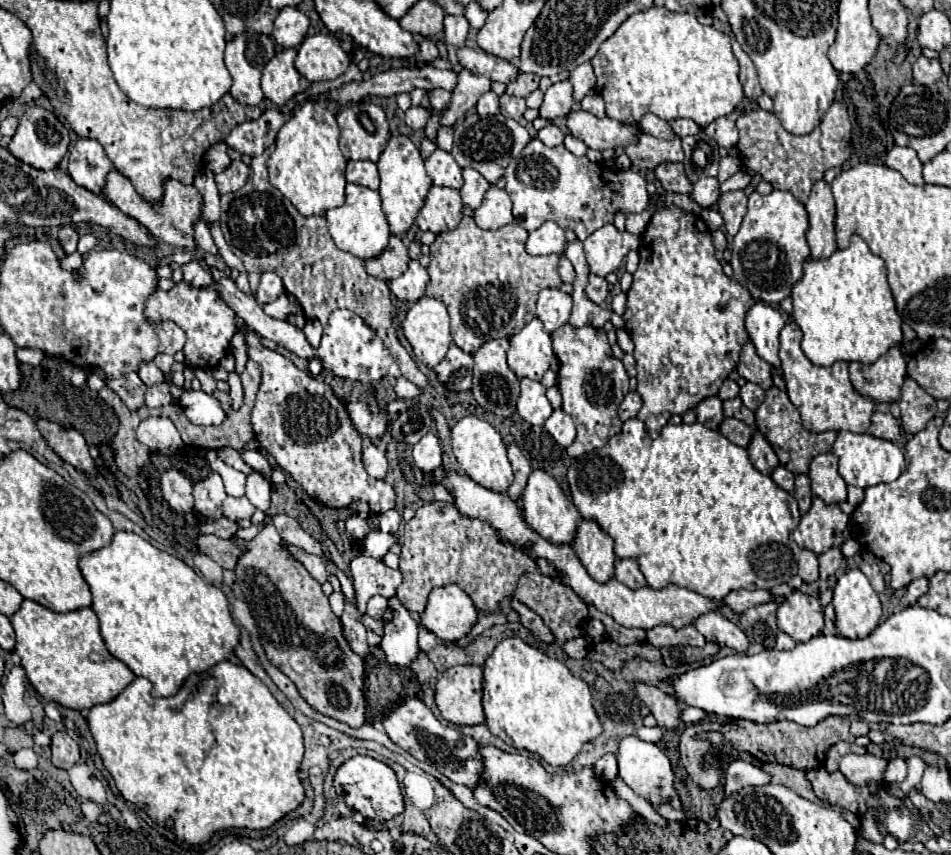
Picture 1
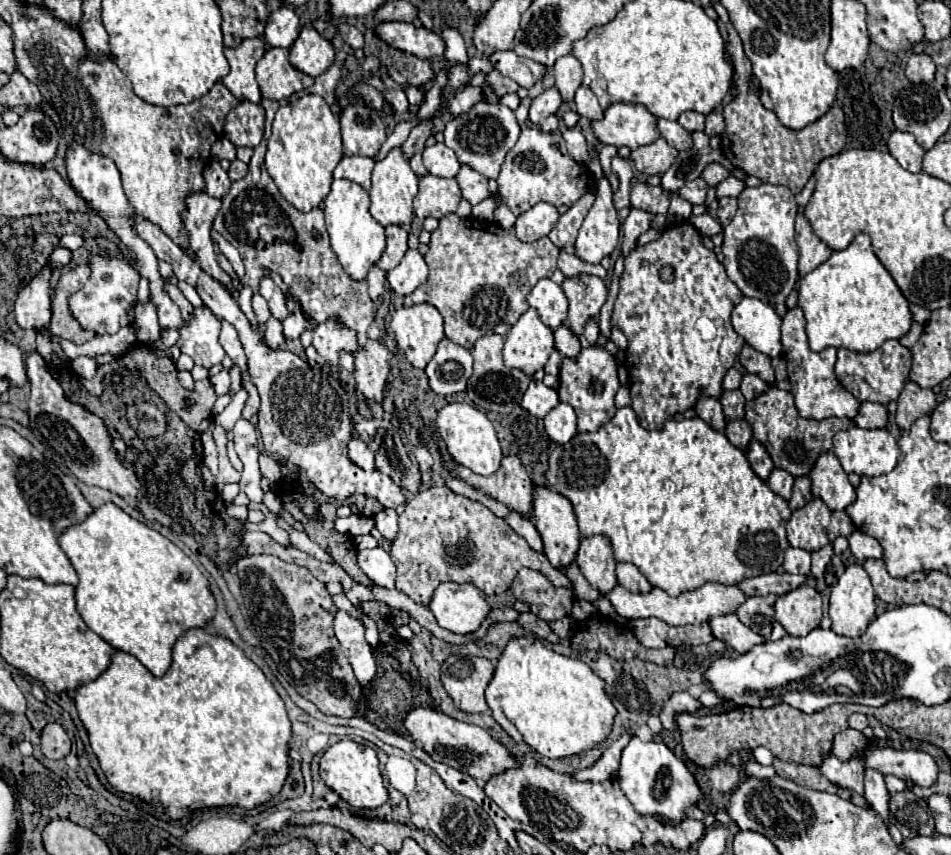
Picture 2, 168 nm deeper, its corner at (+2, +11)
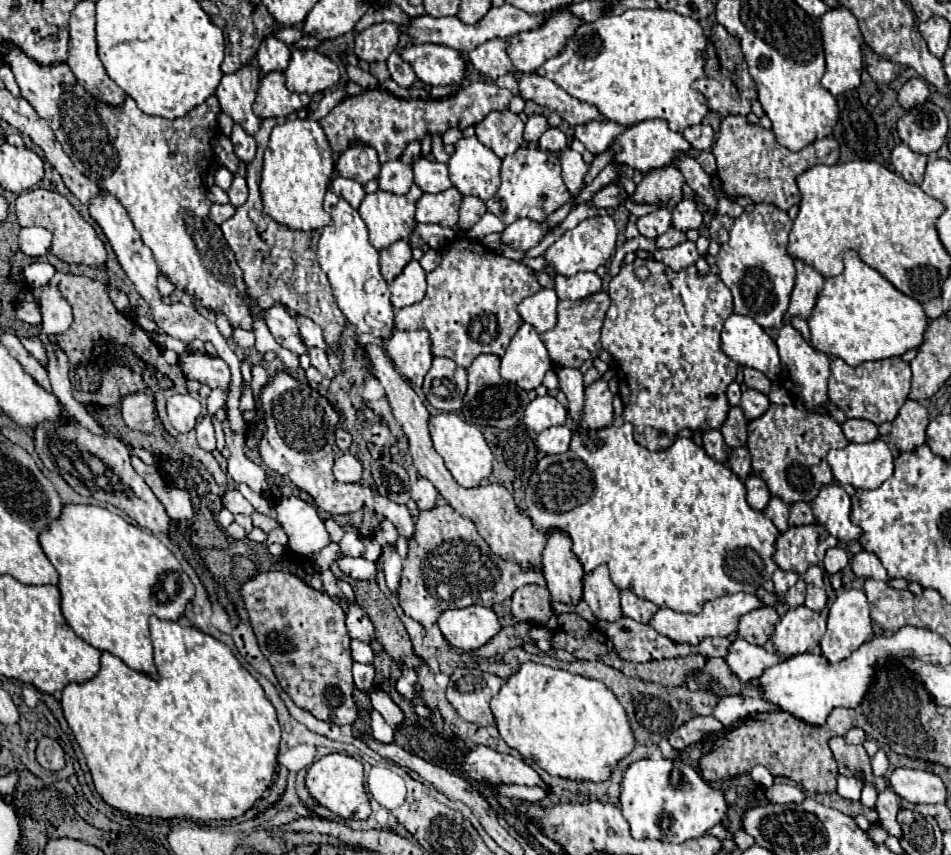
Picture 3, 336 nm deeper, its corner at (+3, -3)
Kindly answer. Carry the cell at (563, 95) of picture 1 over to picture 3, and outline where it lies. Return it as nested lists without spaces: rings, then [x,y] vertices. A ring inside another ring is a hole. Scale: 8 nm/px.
[[[531,115],[525,123],[525,141],[527,143],[537,143],[539,137],[549,129],[547,125],[547,119],[543,115]]]

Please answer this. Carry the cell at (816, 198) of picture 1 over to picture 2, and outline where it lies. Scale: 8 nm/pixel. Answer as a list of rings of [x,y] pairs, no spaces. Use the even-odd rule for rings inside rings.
[[[800,209],[800,213],[796,215],[796,243],[800,247],[800,261],[798,261],[800,275],[816,269],[832,255],[832,249],[824,241],[820,241],[820,237],[814,233],[812,225],[804,215],[804,209]]]

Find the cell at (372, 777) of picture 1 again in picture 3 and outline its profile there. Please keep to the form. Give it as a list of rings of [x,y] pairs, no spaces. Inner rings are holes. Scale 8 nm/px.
[[[331,753],[317,759],[305,775],[305,787],[319,805],[323,805],[325,809],[343,819],[367,819],[371,815],[365,791],[365,779],[363,779],[363,765],[351,755]]]

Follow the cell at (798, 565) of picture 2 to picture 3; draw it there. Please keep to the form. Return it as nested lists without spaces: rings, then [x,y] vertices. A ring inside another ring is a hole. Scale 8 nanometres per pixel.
[[[777,569],[775,573],[773,573],[773,585],[775,585],[775,589],[773,589],[773,595],[775,595],[775,611],[779,613],[779,617],[789,609],[785,603],[783,603],[783,597],[785,597],[785,593],[787,593],[787,589],[789,587],[793,587],[795,583],[797,583],[797,579],[799,579],[799,575],[797,573],[793,573],[793,571],[781,571],[781,569]]]

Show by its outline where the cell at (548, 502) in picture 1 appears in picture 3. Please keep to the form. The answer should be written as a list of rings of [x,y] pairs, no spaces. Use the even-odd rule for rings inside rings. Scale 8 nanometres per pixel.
[[[551,531],[543,551],[543,577],[557,603],[579,603],[583,597],[583,567],[571,551],[571,539],[563,531]]]

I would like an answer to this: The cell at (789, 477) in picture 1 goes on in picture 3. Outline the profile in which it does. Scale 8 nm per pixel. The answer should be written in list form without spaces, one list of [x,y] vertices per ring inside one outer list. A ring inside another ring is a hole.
[[[773,497],[763,513],[765,513],[767,519],[773,521],[773,525],[779,529],[779,533],[785,533],[785,531],[787,531],[787,527],[789,527],[789,525],[787,525],[787,519],[789,519],[789,507],[787,507],[781,499]]]

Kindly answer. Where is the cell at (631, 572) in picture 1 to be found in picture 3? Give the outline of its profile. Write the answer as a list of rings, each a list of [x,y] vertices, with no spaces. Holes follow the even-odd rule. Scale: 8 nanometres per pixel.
[[[621,591],[621,607],[623,607],[623,615],[635,619],[637,623],[649,623],[649,619],[659,611],[655,603],[639,599],[631,591]]]

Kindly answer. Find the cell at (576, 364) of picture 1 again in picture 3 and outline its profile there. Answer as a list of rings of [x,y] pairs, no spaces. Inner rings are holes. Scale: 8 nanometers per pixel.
[[[595,381],[585,389],[585,409],[583,409],[583,427],[585,429],[603,429],[613,423],[613,393],[605,381]]]

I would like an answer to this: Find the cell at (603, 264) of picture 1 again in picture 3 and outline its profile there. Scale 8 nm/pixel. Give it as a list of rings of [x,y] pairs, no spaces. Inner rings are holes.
[[[603,213],[597,217],[589,217],[585,221],[581,221],[575,229],[565,231],[545,253],[545,261],[547,265],[563,277],[573,277],[579,271],[595,271],[599,265],[605,265],[611,255],[615,253],[615,239],[617,239],[617,227],[615,221]]]

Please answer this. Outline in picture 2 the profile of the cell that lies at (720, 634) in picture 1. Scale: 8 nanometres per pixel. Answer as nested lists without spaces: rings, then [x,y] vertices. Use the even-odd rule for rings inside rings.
[[[734,613],[732,615],[712,617],[710,619],[710,629],[712,629],[712,635],[716,639],[722,639],[724,643],[728,643],[738,653],[746,653],[754,645],[758,645],[758,643],[764,641],[758,633],[754,633],[752,629],[748,629]]]

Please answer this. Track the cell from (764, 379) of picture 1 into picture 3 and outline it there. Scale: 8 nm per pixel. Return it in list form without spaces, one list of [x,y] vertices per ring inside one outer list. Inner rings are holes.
[[[745,367],[743,369],[743,375],[745,375],[745,383],[747,387],[755,389],[755,391],[761,391],[761,393],[769,393],[769,387],[771,387],[771,381],[757,369],[751,369],[751,367]]]

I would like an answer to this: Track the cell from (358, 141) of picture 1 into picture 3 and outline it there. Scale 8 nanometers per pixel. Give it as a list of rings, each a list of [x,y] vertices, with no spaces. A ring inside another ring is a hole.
[[[355,145],[349,147],[337,161],[337,173],[349,179],[357,179],[357,183],[365,185],[367,181],[379,175],[379,159],[373,147]]]

